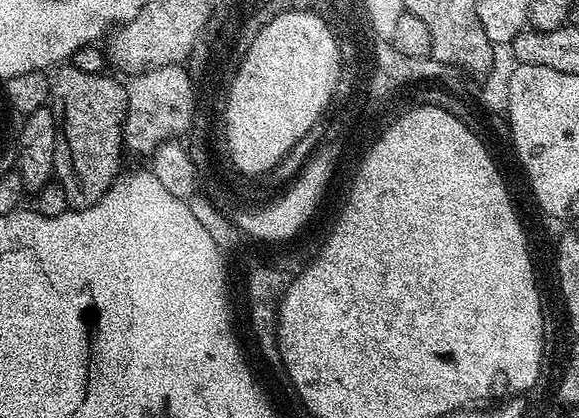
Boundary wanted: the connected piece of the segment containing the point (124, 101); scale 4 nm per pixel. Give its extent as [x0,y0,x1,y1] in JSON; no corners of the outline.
[52,66,128,209]

